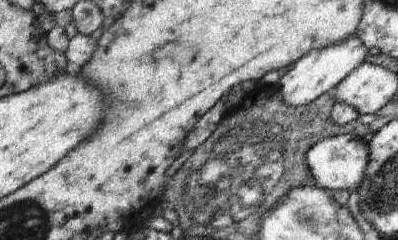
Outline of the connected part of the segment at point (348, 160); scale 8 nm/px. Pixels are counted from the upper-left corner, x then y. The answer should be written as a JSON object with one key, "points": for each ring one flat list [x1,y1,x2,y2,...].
{"points":[[341,134,323,138,314,143,306,153,306,162,311,177,316,181,317,187,325,189,351,190,361,186,369,163,368,144,361,138,351,134]]}

